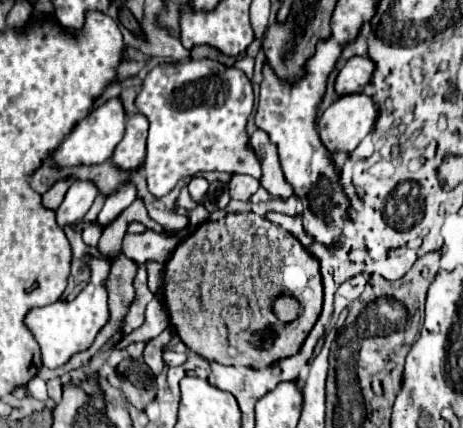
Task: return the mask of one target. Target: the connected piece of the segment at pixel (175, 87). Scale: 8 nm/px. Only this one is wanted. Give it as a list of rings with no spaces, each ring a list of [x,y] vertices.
[[[203,58],[155,66],[145,76],[135,100],[139,112],[149,120],[147,154],[143,162],[149,192],[161,198],[169,194],[181,178],[205,170],[259,178],[261,164],[249,148],[245,134],[253,100],[249,78],[241,70],[227,68],[215,60]]]

